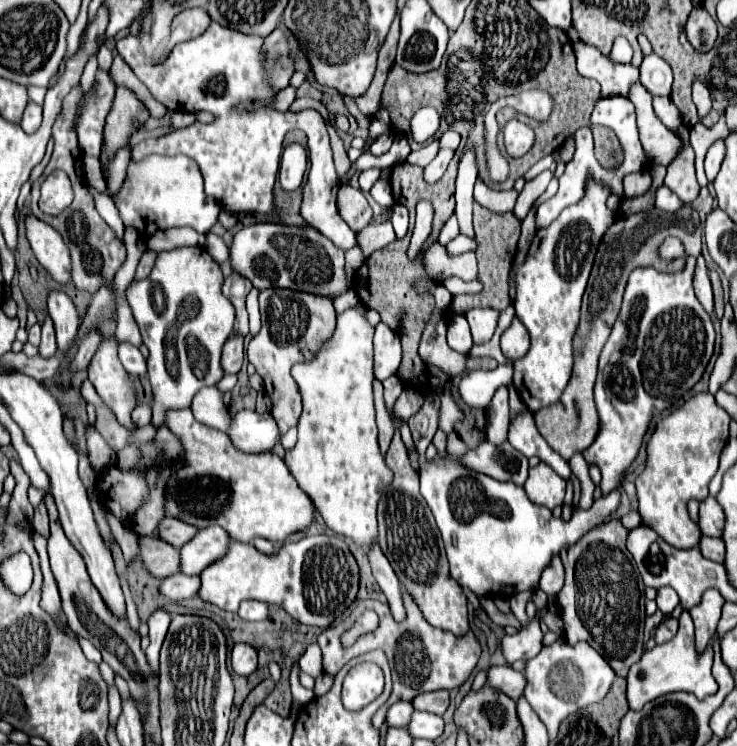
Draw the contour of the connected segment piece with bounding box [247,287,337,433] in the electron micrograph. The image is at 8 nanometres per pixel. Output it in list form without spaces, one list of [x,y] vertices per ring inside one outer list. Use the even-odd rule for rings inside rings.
[[[271,287],[259,293],[261,317],[263,327],[261,331],[249,341],[247,345],[247,359],[249,363],[267,379],[267,393],[273,401],[271,415],[277,421],[281,433],[289,427],[297,425],[301,415],[301,393],[291,377],[291,367],[295,363],[311,361],[323,345],[331,339],[337,323],[337,313],[333,307],[333,297],[319,297],[313,293],[293,291],[293,289],[279,289]]]

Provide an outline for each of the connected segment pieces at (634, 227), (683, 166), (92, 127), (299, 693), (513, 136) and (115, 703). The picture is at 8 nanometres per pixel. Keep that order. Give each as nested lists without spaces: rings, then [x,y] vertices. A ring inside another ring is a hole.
[[[683,205],[679,213],[663,213],[659,209],[651,209],[651,211],[631,213],[631,215],[619,215],[615,223],[605,231],[599,243],[597,255],[595,255],[589,285],[583,295],[581,323],[575,335],[575,373],[571,375],[571,381],[563,397],[555,405],[543,407],[533,415],[543,439],[563,459],[571,459],[575,453],[581,453],[599,435],[601,423],[599,423],[599,415],[597,415],[597,407],[593,399],[593,385],[597,377],[597,359],[621,311],[621,299],[623,299],[623,291],[625,291],[629,273],[639,265],[651,265],[651,261],[655,261],[655,267],[659,271],[669,271],[669,273],[681,271],[689,255],[697,257],[701,253],[701,241],[703,241],[703,227],[701,227],[699,213],[693,205]],[[667,237],[677,237],[683,243],[685,257],[667,261],[659,255],[659,245]]]
[[[685,127],[679,137],[683,139],[685,147],[681,151],[681,157],[677,159],[677,173],[669,173],[667,175],[667,185],[671,187],[671,191],[677,193],[677,197],[683,203],[693,203],[695,197],[699,195],[699,185],[695,179],[695,165],[693,165],[693,149],[689,145],[689,127]]]
[[[97,71],[97,93],[87,101],[83,107],[81,123],[77,129],[79,137],[79,147],[83,149],[85,155],[99,157],[101,151],[101,139],[103,139],[103,127],[105,127],[105,117],[111,109],[111,101],[115,95],[115,83],[109,79],[107,71]]]
[[[297,663],[291,669],[291,691],[293,691],[293,701],[299,703],[299,705],[305,705],[315,697],[313,691],[301,687],[301,683],[299,683],[299,665]]]
[[[511,119],[511,121],[507,121],[505,125],[503,125],[503,137],[505,137],[505,147],[507,147],[507,153],[511,155],[511,157],[521,157],[521,155],[525,155],[529,149],[531,149],[531,145],[533,145],[533,131],[525,125],[525,123],[521,123],[521,121],[517,121],[517,119]]]
[[[115,685],[109,687],[109,709],[111,709],[109,721],[115,723],[117,717],[119,717],[119,713],[121,713],[121,695],[119,695],[119,691],[117,691]]]

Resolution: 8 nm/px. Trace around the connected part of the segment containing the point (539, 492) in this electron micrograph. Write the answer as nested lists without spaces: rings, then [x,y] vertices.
[[[539,463],[537,467],[529,469],[529,479],[523,485],[525,493],[535,505],[543,505],[553,509],[561,505],[565,495],[565,479],[559,477],[547,463]]]

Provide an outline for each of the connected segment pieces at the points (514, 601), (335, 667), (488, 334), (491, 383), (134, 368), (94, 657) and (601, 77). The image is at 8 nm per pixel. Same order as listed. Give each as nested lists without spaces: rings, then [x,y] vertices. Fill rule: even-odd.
[[[527,589],[527,591],[521,591],[521,593],[517,593],[517,595],[511,597],[511,611],[513,611],[513,615],[519,619],[519,623],[521,623],[523,627],[527,627],[529,621],[531,621],[531,619],[527,617],[527,613],[525,613],[525,605],[527,605],[527,601],[531,599],[533,591],[535,591],[535,589]]]
[[[403,591],[403,605],[407,611],[405,621],[397,623],[391,615],[391,609],[387,603],[381,601],[359,601],[357,607],[353,609],[351,617],[347,617],[341,625],[337,627],[329,627],[321,633],[321,637],[317,639],[317,643],[321,643],[321,651],[323,651],[323,671],[335,675],[347,661],[351,661],[351,657],[359,657],[367,651],[373,649],[381,649],[385,651],[389,665],[391,665],[391,673],[393,673],[393,693],[387,701],[387,705],[383,705],[375,717],[373,717],[373,725],[381,727],[385,723],[385,715],[389,705],[397,703],[397,701],[413,701],[413,697],[427,693],[427,691],[437,691],[437,689],[457,689],[461,687],[467,677],[471,675],[471,671],[475,669],[479,657],[481,657],[481,643],[477,641],[473,631],[467,631],[461,637],[455,637],[453,633],[435,629],[433,625],[429,625],[429,621],[425,621],[421,609],[415,605],[415,599]],[[363,611],[375,611],[379,615],[379,627],[371,633],[361,635],[353,647],[343,647],[341,643],[341,635],[345,631],[349,631],[353,627],[353,623],[363,615]]]
[[[483,307],[483,309],[471,309],[467,311],[467,321],[471,325],[471,333],[473,333],[473,343],[481,345],[485,341],[489,341],[497,329],[497,321],[499,321],[499,311]]]
[[[499,365],[495,371],[473,371],[465,373],[459,383],[459,395],[471,407],[487,407],[493,393],[501,385],[509,385],[513,379],[511,365]]]
[[[119,343],[119,359],[127,373],[131,373],[133,377],[141,379],[147,375],[147,359],[131,343]]]
[[[81,636],[78,637],[78,642],[81,646],[86,658],[90,661],[100,664],[102,662],[101,652],[88,640]]]
[[[573,45],[577,55],[577,69],[583,77],[595,79],[601,85],[603,97],[627,95],[627,89],[639,79],[639,69],[631,63],[615,63],[593,45]]]

